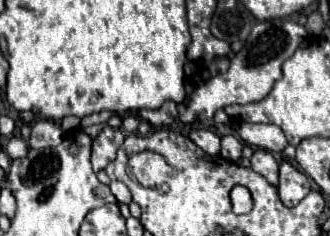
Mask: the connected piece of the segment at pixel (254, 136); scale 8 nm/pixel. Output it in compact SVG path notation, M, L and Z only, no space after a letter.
M242 122L238 126L238 134L248 146L262 148L262 150L268 150L268 152L282 152L288 146L282 130L274 124L248 124L248 122Z

